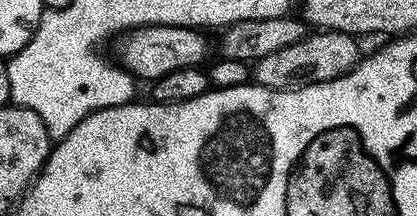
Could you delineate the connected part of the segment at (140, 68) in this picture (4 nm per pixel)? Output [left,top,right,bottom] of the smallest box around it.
[115,24,210,82]

